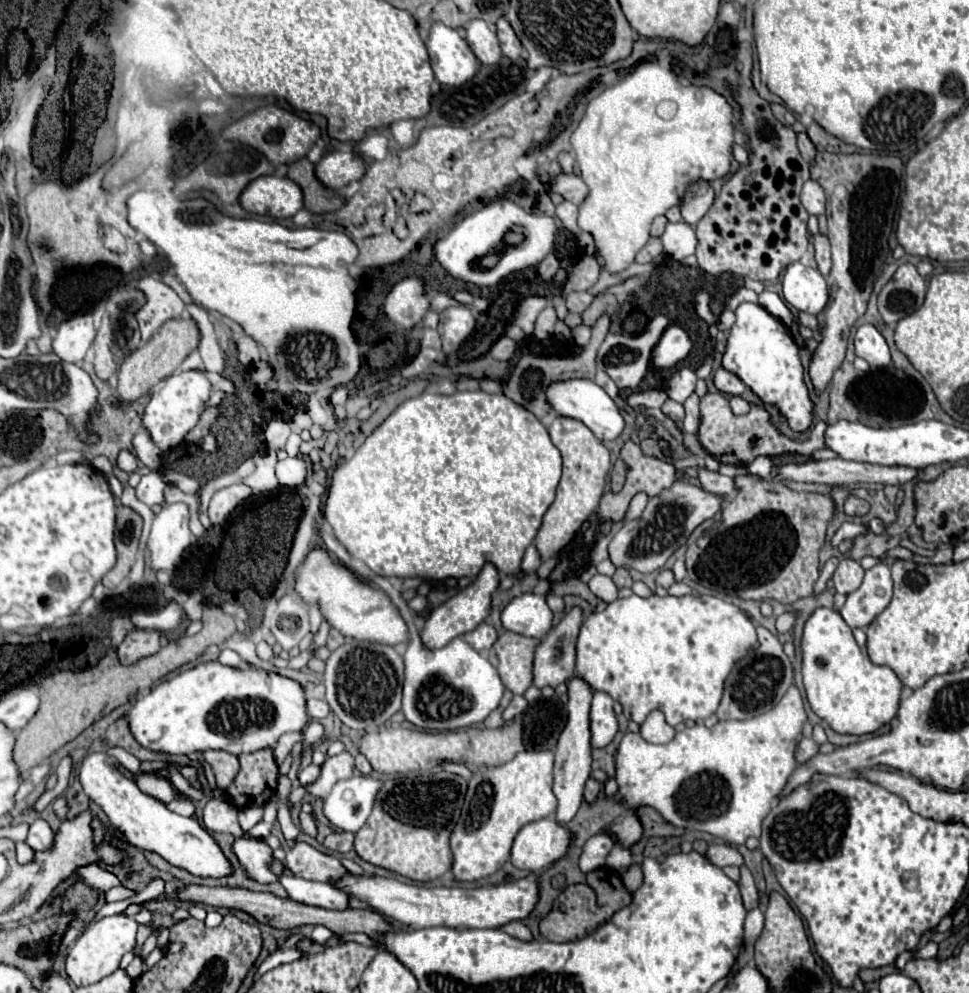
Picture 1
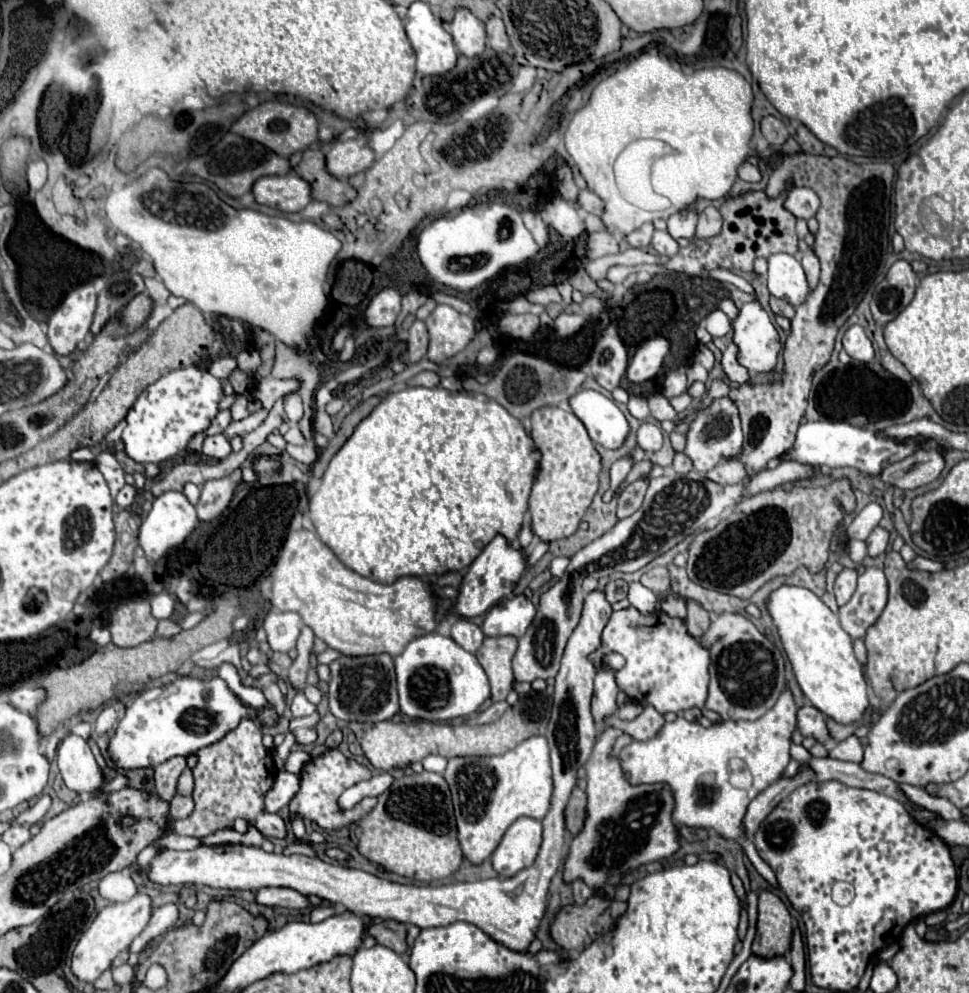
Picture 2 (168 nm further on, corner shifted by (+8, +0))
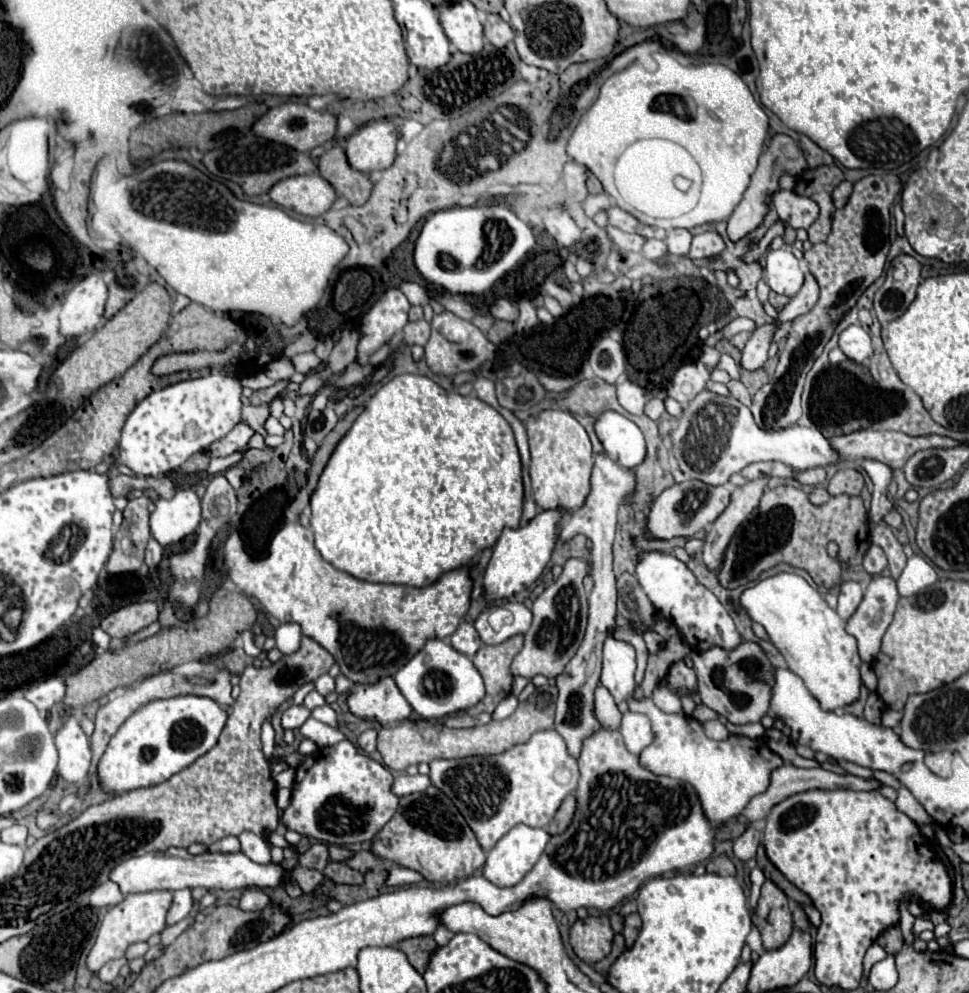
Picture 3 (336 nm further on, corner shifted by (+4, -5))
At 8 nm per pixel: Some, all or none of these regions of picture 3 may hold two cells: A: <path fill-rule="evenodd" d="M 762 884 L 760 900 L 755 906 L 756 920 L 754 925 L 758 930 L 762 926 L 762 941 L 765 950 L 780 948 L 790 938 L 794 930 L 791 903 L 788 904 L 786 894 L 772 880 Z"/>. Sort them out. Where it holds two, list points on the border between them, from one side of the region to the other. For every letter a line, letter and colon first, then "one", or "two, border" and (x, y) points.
A: one

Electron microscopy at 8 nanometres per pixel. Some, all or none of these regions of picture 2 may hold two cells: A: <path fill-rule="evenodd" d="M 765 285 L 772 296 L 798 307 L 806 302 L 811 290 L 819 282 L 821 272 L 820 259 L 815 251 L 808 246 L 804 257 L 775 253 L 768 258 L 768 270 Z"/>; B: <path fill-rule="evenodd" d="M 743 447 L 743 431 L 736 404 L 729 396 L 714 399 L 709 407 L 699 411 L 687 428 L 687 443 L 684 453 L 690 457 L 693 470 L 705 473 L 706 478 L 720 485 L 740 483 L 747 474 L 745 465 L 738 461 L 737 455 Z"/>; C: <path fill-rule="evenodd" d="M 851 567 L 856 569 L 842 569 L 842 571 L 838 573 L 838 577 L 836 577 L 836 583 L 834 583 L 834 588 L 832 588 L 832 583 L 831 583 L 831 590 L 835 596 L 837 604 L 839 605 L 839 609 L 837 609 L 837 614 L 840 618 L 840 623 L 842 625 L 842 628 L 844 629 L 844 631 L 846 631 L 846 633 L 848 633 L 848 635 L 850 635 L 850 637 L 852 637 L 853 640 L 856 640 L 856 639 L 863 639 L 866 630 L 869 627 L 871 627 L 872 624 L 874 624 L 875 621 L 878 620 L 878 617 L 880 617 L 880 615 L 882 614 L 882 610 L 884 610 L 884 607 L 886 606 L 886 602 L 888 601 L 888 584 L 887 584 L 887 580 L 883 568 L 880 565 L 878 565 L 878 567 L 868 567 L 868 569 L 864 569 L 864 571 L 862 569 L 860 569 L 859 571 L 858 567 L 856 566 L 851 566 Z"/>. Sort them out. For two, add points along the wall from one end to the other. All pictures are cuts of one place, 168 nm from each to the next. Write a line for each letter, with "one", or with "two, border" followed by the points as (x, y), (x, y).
A: two, border (799, 257), (807, 285), (811, 289)
B: two, border (735, 459), (725, 459), (705, 473)
C: two, border (859, 571), (853, 593), (846, 602), (839, 606)

